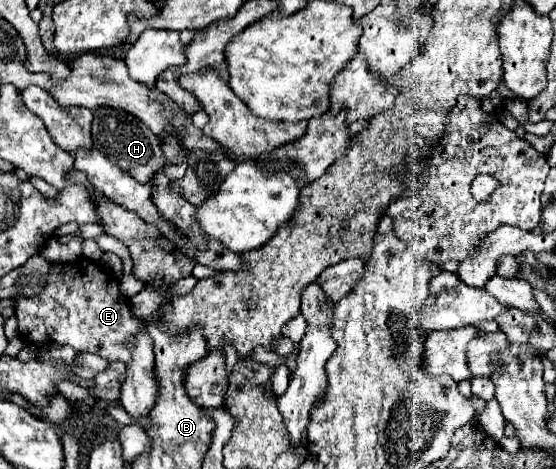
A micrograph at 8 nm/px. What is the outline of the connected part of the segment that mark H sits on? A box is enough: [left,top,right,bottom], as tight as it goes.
[92,107,164,183]

